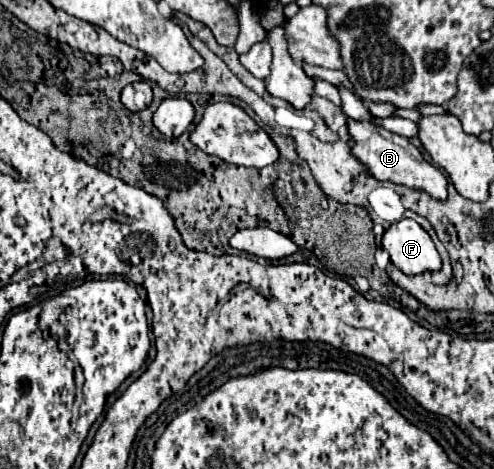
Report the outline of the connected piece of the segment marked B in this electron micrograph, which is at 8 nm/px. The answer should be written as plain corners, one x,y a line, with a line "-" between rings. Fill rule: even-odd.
347,119
349,133
355,141
353,153
359,157
359,161
369,169
369,173
379,179
379,181
393,181
401,183
407,187
417,187
427,191
435,199
445,199
447,197
447,179
445,175
433,167
427,165
415,145
409,143
407,137
395,135
391,131
385,131
383,127
377,127
373,121
351,121

